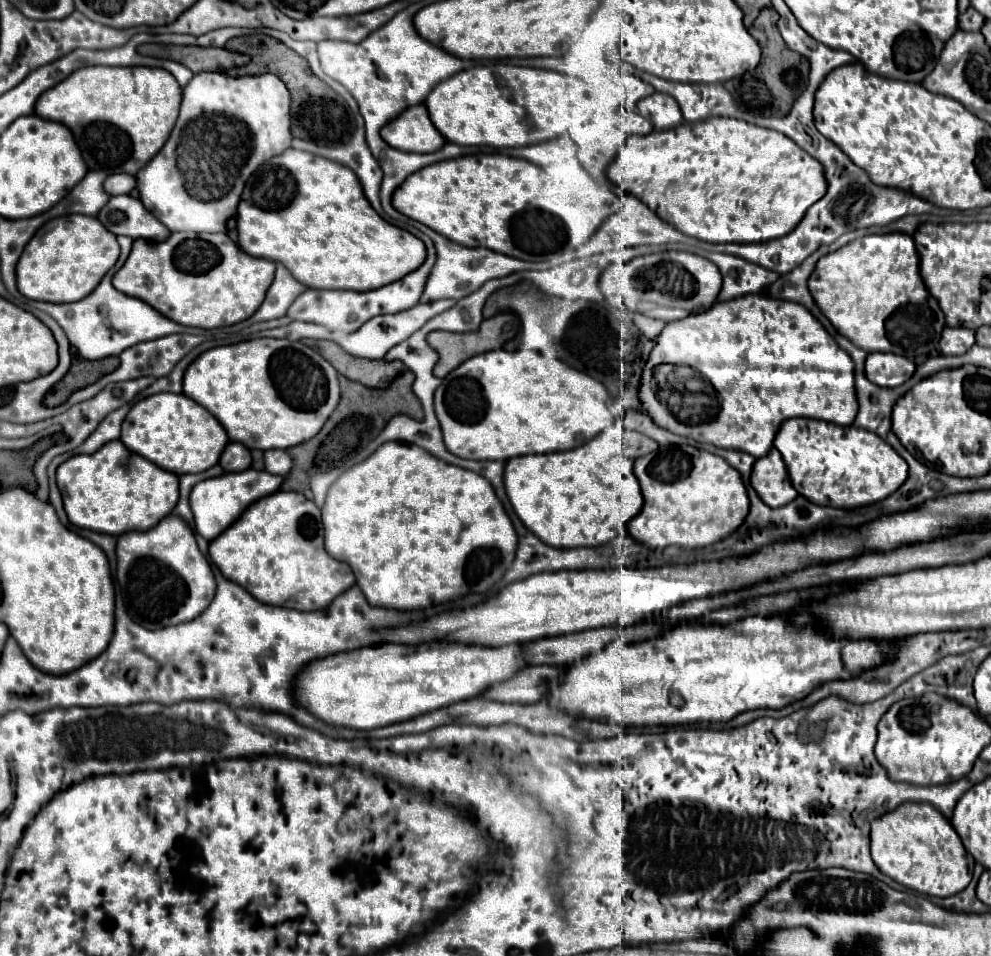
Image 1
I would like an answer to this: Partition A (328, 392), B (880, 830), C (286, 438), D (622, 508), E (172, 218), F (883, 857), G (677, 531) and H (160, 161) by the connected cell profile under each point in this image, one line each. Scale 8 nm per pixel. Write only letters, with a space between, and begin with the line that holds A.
A C
B F
D
E H
G

